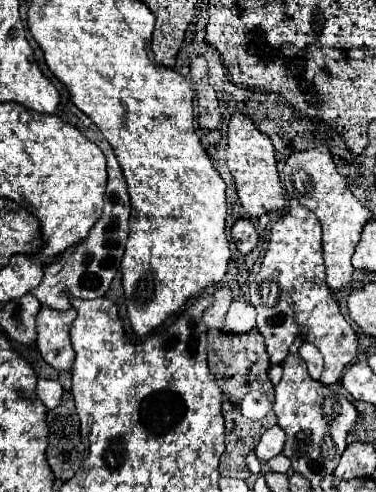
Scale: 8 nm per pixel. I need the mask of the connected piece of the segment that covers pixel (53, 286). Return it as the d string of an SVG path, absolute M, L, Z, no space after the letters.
M67 101L65 109L59 115L65 123L77 127L79 131L83 131L95 145L101 147L105 159L107 159L107 173L109 173L109 183L107 183L107 191L105 191L105 207L103 207L103 215L101 219L93 225L91 233L87 235L87 239L79 241L77 245L71 245L65 253L59 255L57 261L49 263L45 267L45 275L43 281L39 283L39 287L35 287L31 293L39 299L41 305L51 307L51 309L59 309L65 311L71 307L69 303L69 295L65 293L65 289L77 289L79 281L73 279L89 279L89 289L91 289L91 299L95 297L103 297L105 291L109 289L111 279L115 277L123 251L125 251L125 243L127 243L127 235L129 235L129 215L131 215L131 203L129 203L129 193L127 193L127 183L125 177L119 169L117 157L111 149L111 145L107 143L107 139L101 135L101 131L97 129L97 125L83 113L79 111L71 101Z

